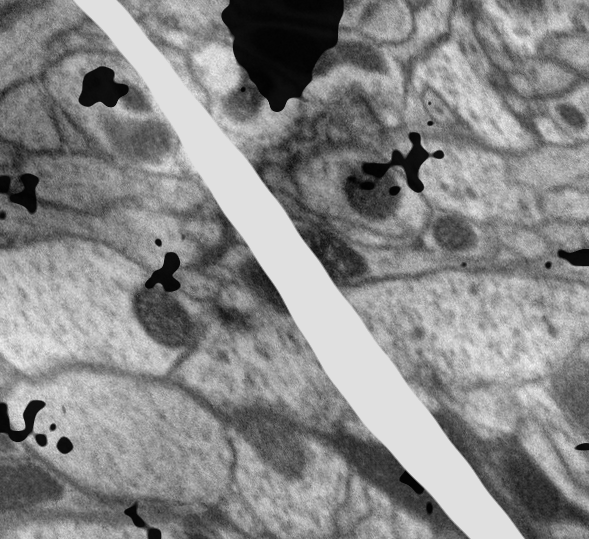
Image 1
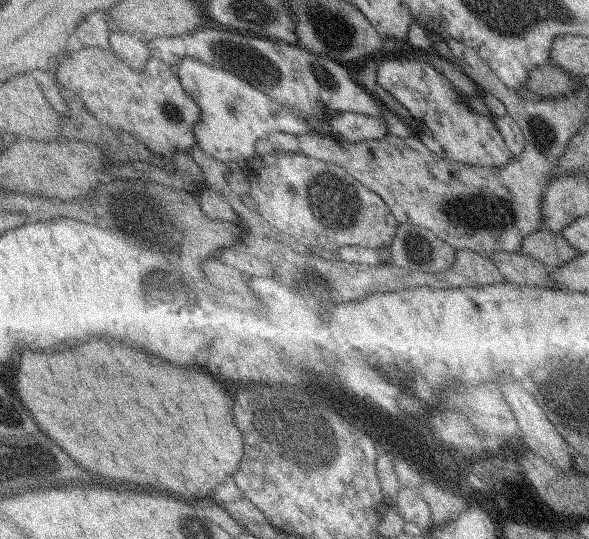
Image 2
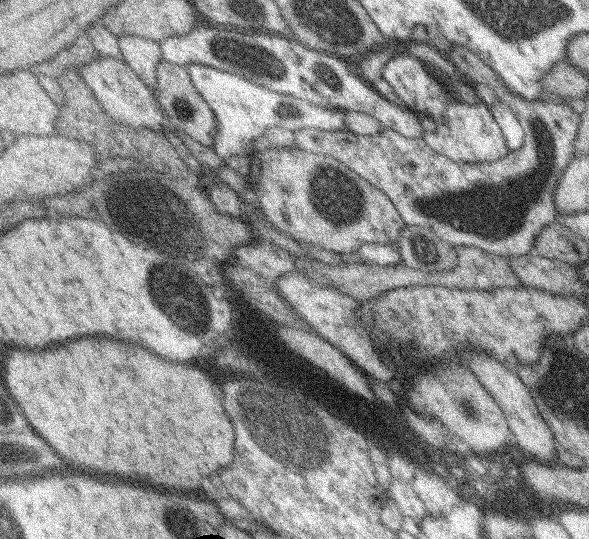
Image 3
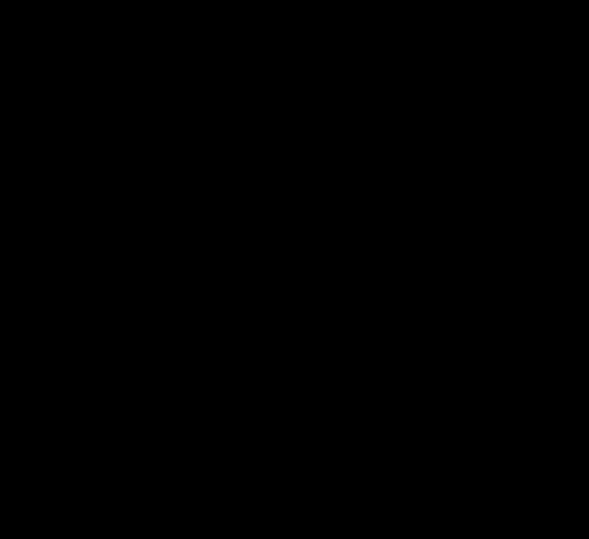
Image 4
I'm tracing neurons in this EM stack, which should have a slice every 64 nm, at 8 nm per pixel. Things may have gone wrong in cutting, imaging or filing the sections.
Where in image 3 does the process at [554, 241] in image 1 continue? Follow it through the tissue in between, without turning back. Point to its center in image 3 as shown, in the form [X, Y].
[557, 243]

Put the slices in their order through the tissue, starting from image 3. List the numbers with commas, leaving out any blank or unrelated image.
3, 2, 1

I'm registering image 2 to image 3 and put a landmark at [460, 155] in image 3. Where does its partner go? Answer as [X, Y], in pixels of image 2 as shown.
[453, 155]

